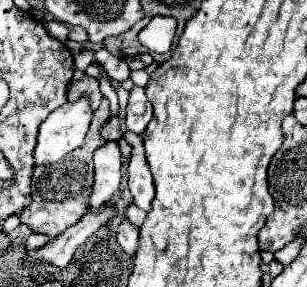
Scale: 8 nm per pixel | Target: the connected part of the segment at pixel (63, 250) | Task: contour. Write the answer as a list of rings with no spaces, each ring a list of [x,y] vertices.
[[[105,207],[101,213],[93,213],[93,211],[87,213],[77,225],[73,225],[59,237],[51,239],[49,245],[41,247],[39,251],[27,251],[29,261],[49,261],[63,269],[71,261],[77,247],[83,245],[87,237],[95,233],[101,225],[107,225],[113,219],[113,215],[115,215],[115,207]]]

